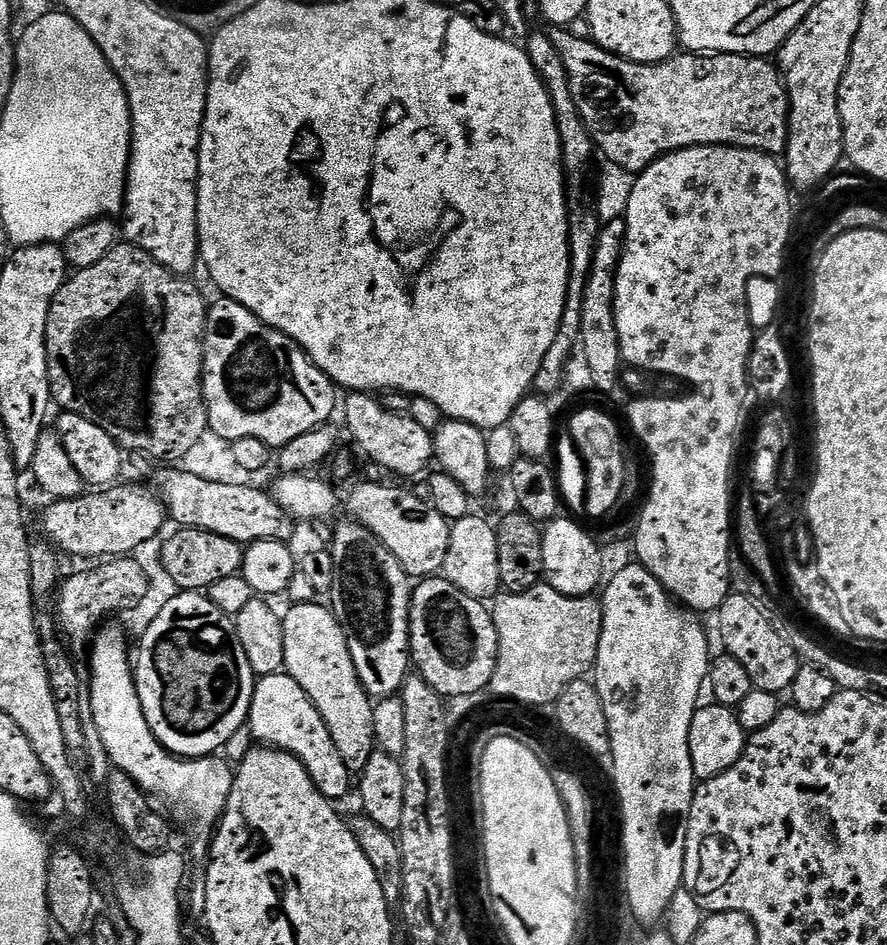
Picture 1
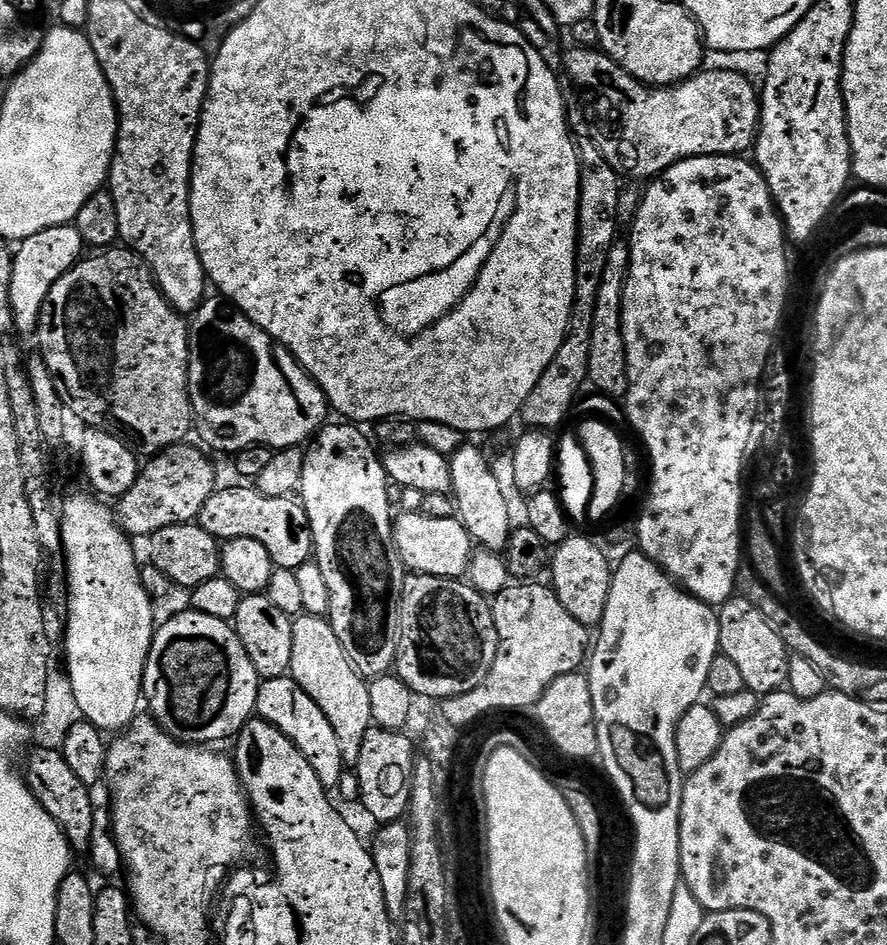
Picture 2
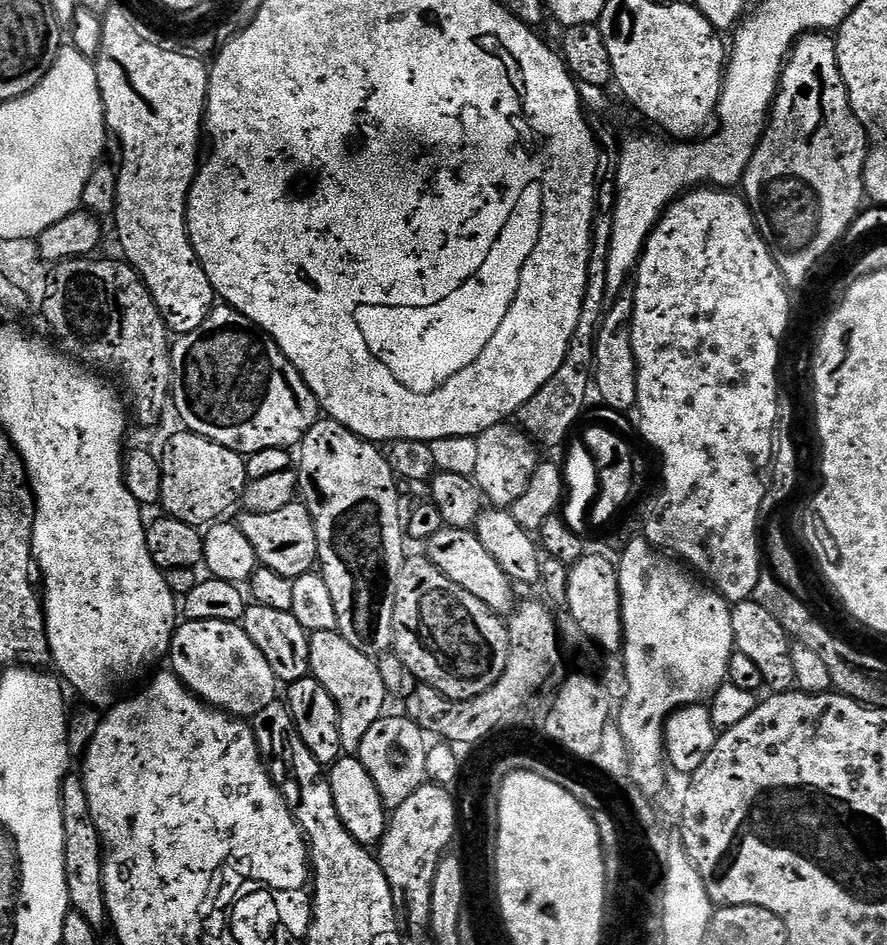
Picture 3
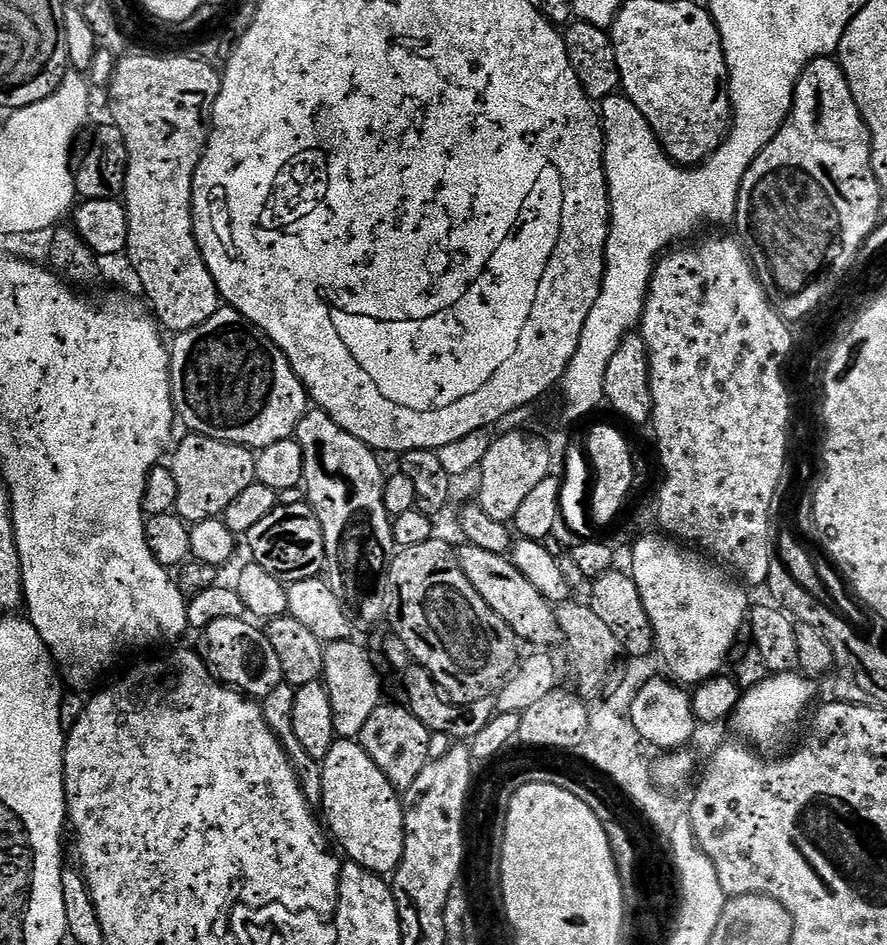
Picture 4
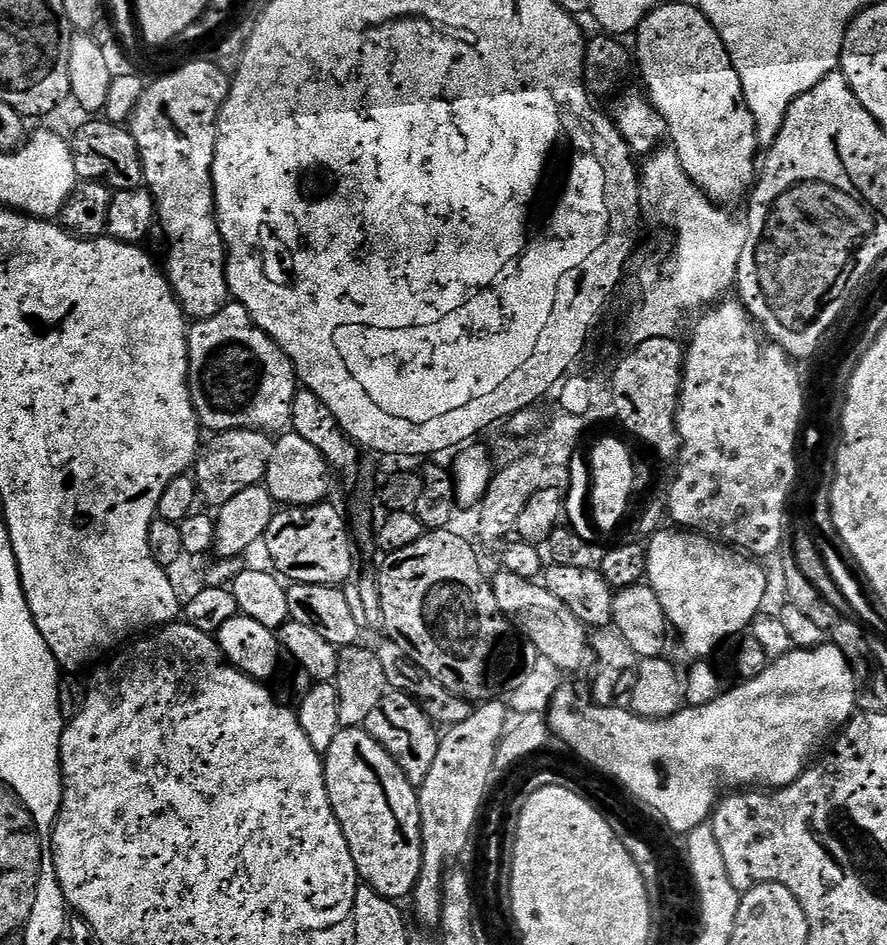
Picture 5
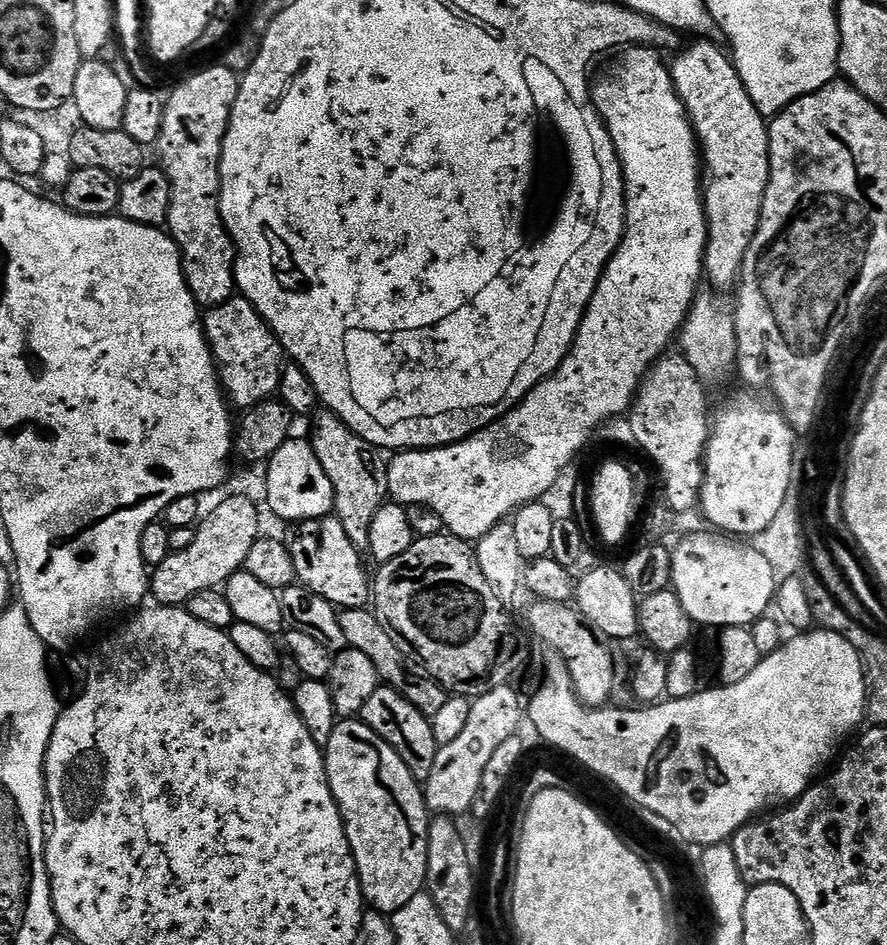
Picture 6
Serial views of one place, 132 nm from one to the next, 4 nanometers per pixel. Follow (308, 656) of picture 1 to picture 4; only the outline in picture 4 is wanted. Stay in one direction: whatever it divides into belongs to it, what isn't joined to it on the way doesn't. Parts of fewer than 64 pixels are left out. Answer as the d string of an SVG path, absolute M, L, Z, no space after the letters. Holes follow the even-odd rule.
M355 639L339 640L327 645L324 650L322 680L334 706L336 735L340 738L359 737L366 722L370 722L370 718L380 709L385 699L384 684L380 681L380 672L376 669L371 654L362 645L356 643Z

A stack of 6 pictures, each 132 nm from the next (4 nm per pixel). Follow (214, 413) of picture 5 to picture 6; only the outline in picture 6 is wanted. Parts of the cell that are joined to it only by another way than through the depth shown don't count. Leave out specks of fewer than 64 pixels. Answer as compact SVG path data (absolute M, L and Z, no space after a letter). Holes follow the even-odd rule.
M236 294L217 308L207 309L203 313L202 323L204 337L208 339L208 346L212 349L212 359L216 361L216 374L220 377L220 387L223 388L225 397L235 407L237 404L240 410L247 410L263 400L273 399L279 393L280 369L286 363L286 353L280 347L280 342L268 327L268 323L261 318L258 310L254 310L254 306L246 297Z

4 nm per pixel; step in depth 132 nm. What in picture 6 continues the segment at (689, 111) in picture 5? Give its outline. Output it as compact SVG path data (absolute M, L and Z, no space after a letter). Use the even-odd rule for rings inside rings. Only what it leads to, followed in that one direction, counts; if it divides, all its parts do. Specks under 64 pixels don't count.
M716 42L692 43L696 44L690 45L685 52L675 53L676 61L671 61L670 71L676 92L680 96L680 101L684 103L688 119L692 121L692 129L696 132L702 153L702 168L706 173L706 179L702 184L704 217L708 219L704 276L707 283L709 280L716 287L713 289L735 289L746 258L746 250L750 250L750 242L754 242L754 234L758 234L758 226L762 218L762 202L766 198L766 186L770 178L769 121L758 110L758 106L754 106L729 53Z

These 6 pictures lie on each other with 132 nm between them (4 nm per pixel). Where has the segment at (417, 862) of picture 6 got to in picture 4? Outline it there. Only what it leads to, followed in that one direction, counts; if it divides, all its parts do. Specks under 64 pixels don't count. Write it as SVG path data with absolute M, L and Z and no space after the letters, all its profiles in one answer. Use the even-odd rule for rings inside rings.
M340 738L328 751L322 762L322 801L326 824L343 855L352 863L362 866L368 872L392 874L404 859L406 841L406 804L400 801L401 793L388 780L386 774L374 762L374 758L361 744L352 738Z

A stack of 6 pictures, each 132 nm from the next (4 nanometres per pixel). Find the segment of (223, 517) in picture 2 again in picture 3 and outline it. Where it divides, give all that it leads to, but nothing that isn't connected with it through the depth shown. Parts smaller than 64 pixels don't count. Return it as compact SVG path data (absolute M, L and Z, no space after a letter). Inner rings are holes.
M302 502L282 506L282 510L274 510L274 514L244 512L241 517L241 520L238 520L238 527L242 534L246 534L250 546L254 546L256 559L263 567L274 570L274 574L282 574L290 581L317 567L320 551L316 527L308 508Z

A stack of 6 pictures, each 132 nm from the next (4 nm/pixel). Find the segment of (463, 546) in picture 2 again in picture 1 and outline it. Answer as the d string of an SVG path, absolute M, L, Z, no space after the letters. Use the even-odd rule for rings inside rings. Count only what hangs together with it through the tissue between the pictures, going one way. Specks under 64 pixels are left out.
M360 484L348 496L348 512L392 551L409 577L432 578L443 569L450 546L450 522L427 499L419 500L414 493L388 484Z

